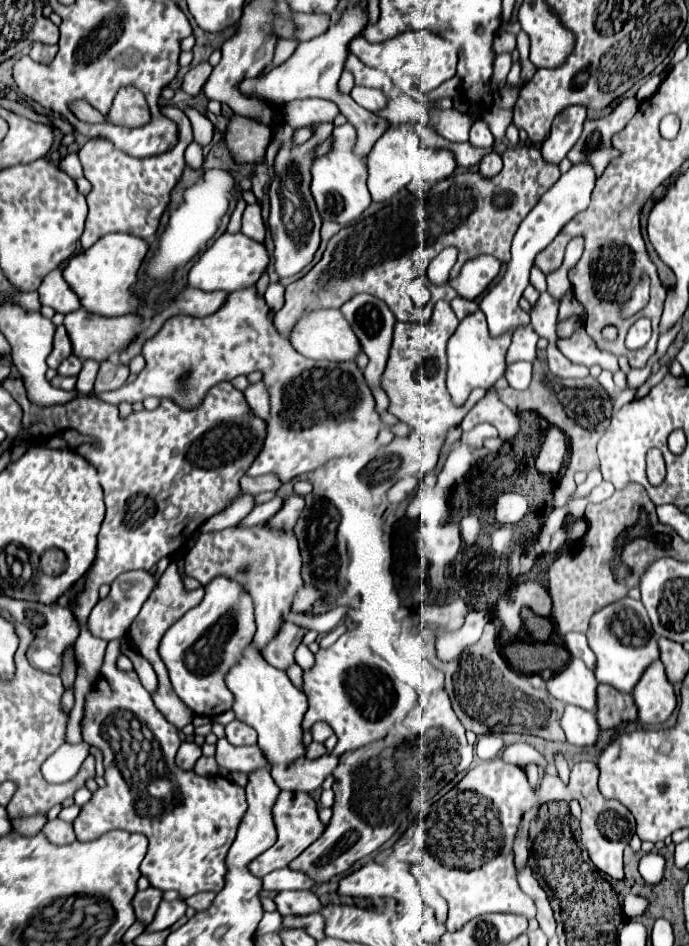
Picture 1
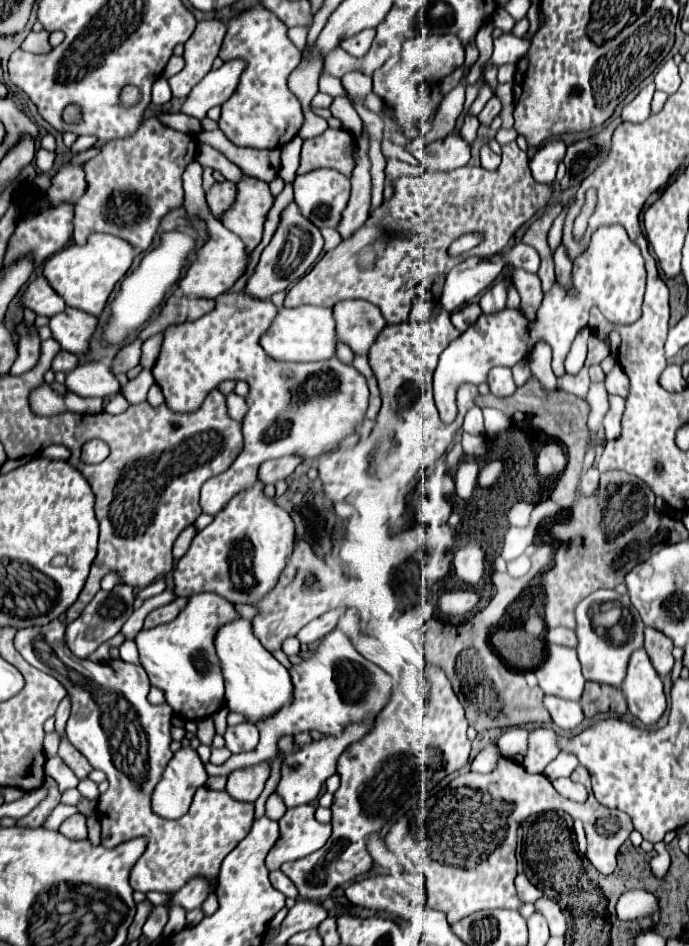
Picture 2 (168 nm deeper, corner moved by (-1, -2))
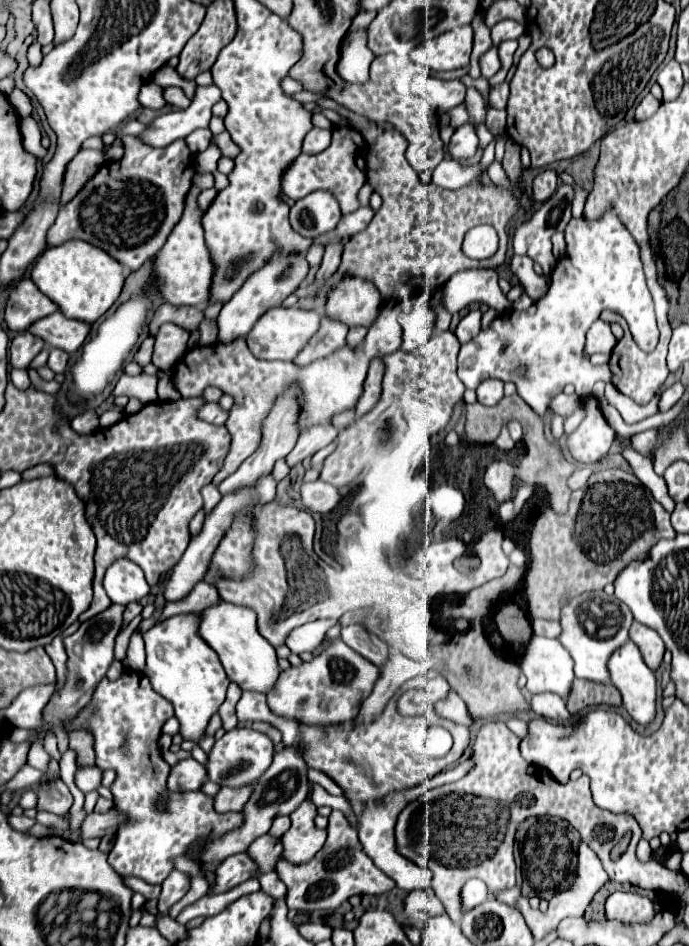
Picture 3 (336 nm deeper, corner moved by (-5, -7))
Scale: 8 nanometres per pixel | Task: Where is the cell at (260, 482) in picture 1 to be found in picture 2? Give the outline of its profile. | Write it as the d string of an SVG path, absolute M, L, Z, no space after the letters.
M278 458L278 460L270 460L264 462L260 466L260 480L264 484L276 484L278 480L286 480L298 466L298 458Z

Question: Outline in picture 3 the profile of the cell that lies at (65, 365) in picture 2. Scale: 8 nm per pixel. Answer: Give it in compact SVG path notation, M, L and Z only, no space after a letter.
M50 349L50 357L48 357L48 367L54 373L64 373L68 365L68 353L62 349Z

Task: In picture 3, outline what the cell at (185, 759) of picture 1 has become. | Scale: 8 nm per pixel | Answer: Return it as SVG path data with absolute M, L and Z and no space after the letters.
M192 757L182 759L170 769L168 789L170 791L198 791L206 777L206 767L194 761Z

